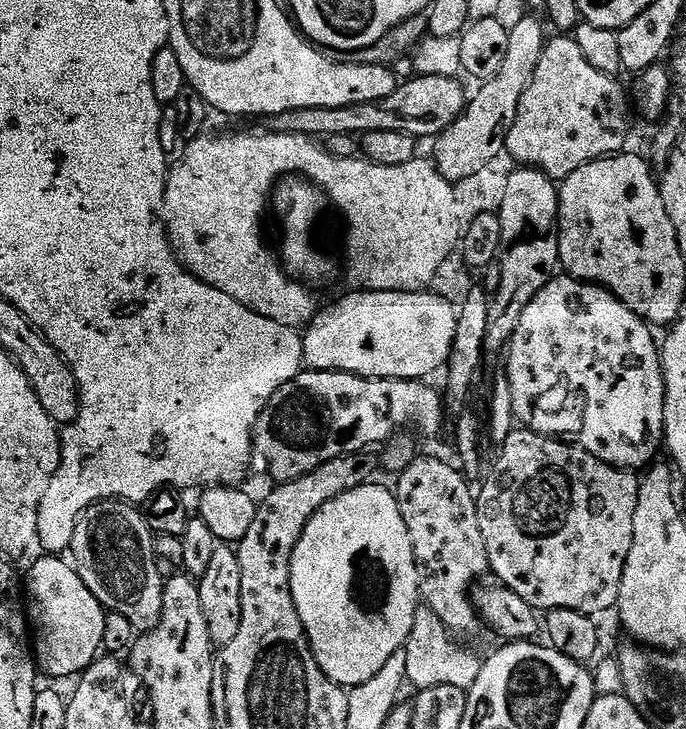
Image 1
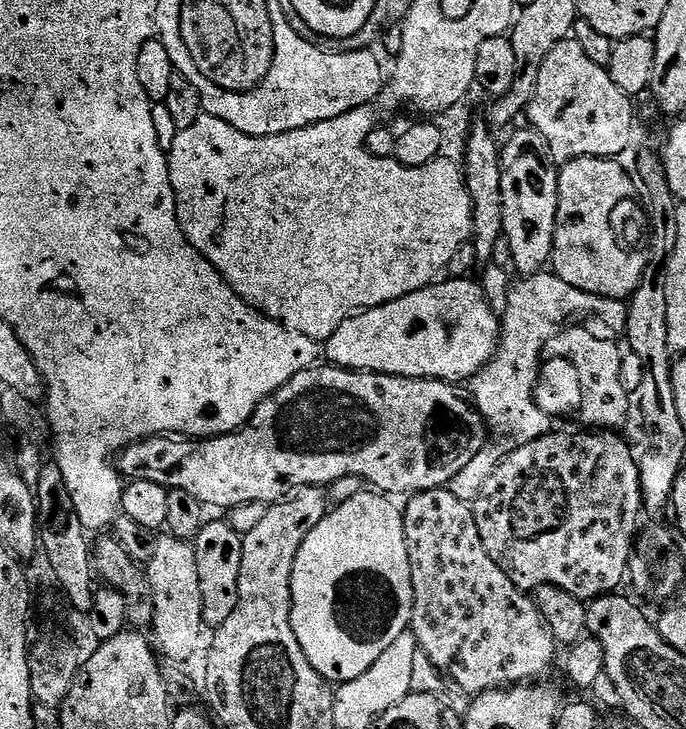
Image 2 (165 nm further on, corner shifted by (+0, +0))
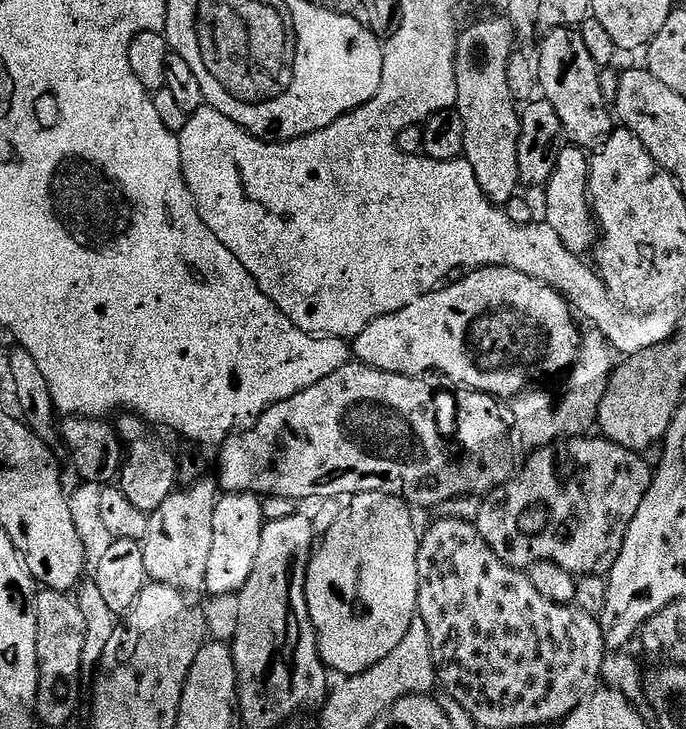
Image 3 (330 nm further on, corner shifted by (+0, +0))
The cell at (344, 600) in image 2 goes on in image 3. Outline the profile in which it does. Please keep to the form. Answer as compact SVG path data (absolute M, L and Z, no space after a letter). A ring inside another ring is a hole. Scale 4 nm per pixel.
M363 492L360 496L351 497L350 503L343 509L341 516L329 532L322 536L314 555L308 561L308 577L306 578L306 602L308 603L308 613L312 619L312 625L316 631L316 645L320 647L320 659L333 673L341 672L341 677L347 678L362 674L368 668L373 668L386 654L406 638L406 630L410 630L412 621L417 619L418 609L418 546L420 545L420 536L416 524L412 521L413 509L407 500L392 496L389 492Z

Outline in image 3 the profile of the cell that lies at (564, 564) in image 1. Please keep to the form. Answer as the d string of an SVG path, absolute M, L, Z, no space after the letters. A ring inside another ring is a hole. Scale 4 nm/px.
M585 434L561 438L555 443L535 449L529 456L532 457L525 464L523 461L522 467L517 471L515 476L508 479L502 486L493 488L491 492L487 493L481 499L481 510L474 523L478 531L482 534L482 538L490 546L492 553L503 564L508 564L512 568L527 570L533 564L549 560L558 566L562 566L562 570L571 572L577 578L581 576L607 577L614 566L614 562L618 562L618 554L622 554L622 546L626 542L626 534L628 533L630 522L634 518L634 514L638 514L638 506L642 506L642 498L646 498L646 490L652 485L652 477L654 475L653 465L651 463L648 465L643 460L644 456L639 451L624 448L622 445L615 444L612 440L605 439L600 434Z

